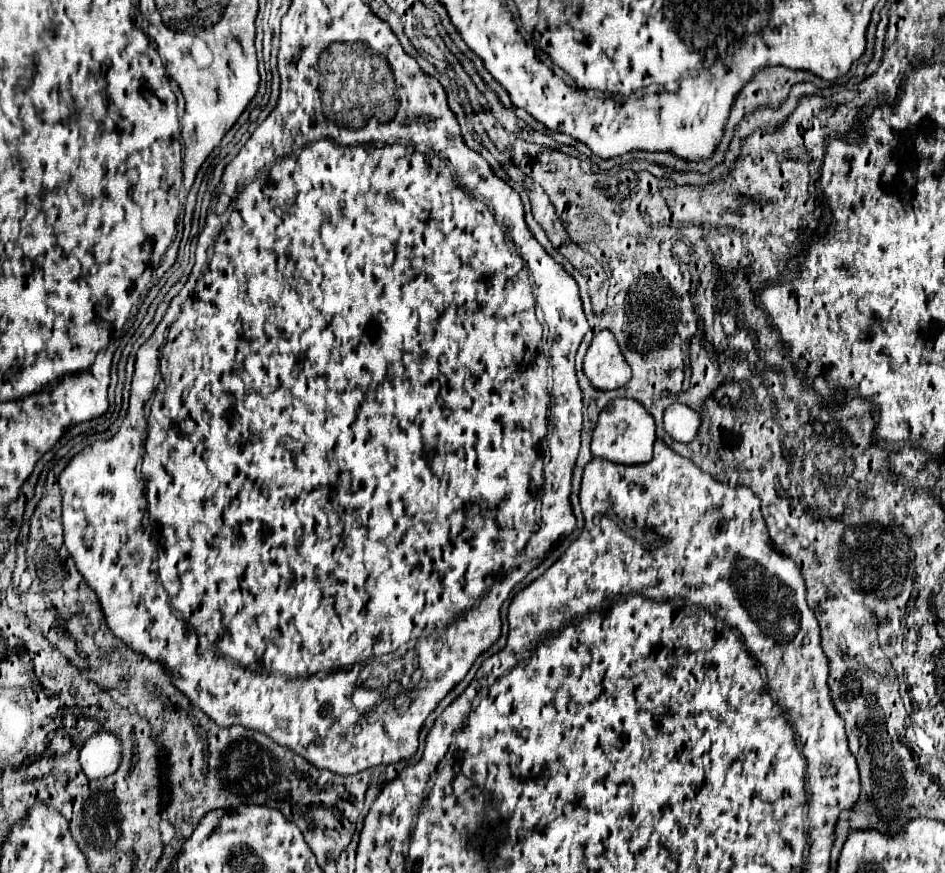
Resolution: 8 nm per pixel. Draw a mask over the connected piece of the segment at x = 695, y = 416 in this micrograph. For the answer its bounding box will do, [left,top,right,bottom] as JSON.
[665,402,701,442]

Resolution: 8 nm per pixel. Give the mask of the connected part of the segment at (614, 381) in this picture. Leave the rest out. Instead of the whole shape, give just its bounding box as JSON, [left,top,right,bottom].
[583,330,631,390]

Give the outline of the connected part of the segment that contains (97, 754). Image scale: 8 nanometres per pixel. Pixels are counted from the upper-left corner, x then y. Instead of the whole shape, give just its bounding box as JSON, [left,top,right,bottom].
[79,728,121,780]

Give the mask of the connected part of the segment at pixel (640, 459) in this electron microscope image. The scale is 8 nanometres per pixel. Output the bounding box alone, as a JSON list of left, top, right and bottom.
[591,398,655,464]

